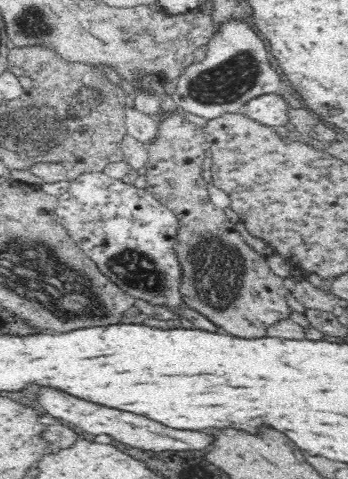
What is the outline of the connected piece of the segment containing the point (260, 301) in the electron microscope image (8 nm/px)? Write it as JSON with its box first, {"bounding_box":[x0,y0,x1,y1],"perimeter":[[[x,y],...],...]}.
{"bounding_box":[144,112,290,339],"perimeter":[[[183,112],[169,117],[160,116],[156,122],[156,137],[146,143],[148,161],[144,174],[146,184],[144,189],[166,207],[170,208],[180,227],[176,231],[176,245],[174,252],[180,262],[180,294],[184,305],[202,313],[212,323],[222,327],[226,334],[239,338],[256,339],[266,336],[266,329],[290,315],[290,306],[286,302],[286,287],[283,279],[272,272],[266,262],[266,257],[255,251],[255,247],[246,243],[240,231],[236,230],[236,223],[230,222],[223,209],[216,207],[209,199],[207,183],[202,173],[202,161],[209,150],[203,128],[190,122]]]}

